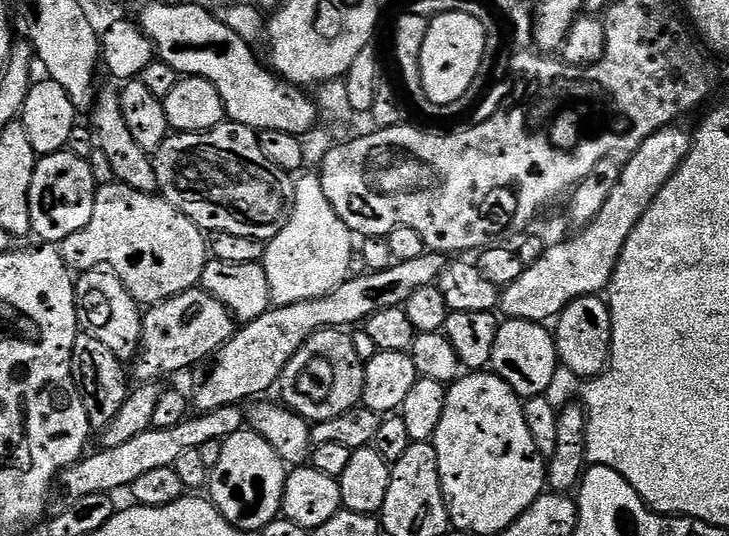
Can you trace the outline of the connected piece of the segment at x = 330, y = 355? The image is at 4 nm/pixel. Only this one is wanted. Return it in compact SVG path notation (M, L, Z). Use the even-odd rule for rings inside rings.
M344 328L318 330L290 358L278 381L283 403L312 424L346 414L346 410L357 407L364 395L364 365L352 341L352 332Z

